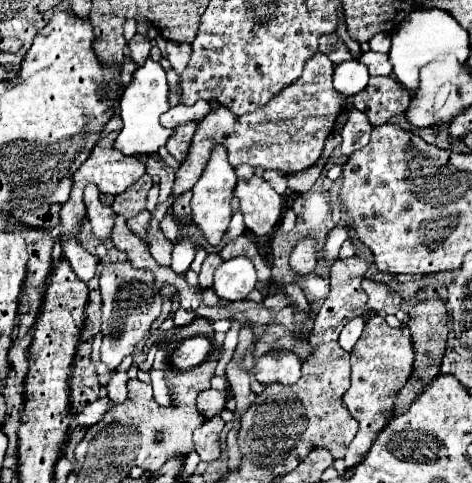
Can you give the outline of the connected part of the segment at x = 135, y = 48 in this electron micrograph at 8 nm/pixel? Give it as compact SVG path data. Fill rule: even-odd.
M137 32L137 34L127 42L127 46L129 46L131 58L135 58L135 62L137 62L139 66L149 58L151 44L149 44L149 40L147 40L143 34L139 34L139 32Z

